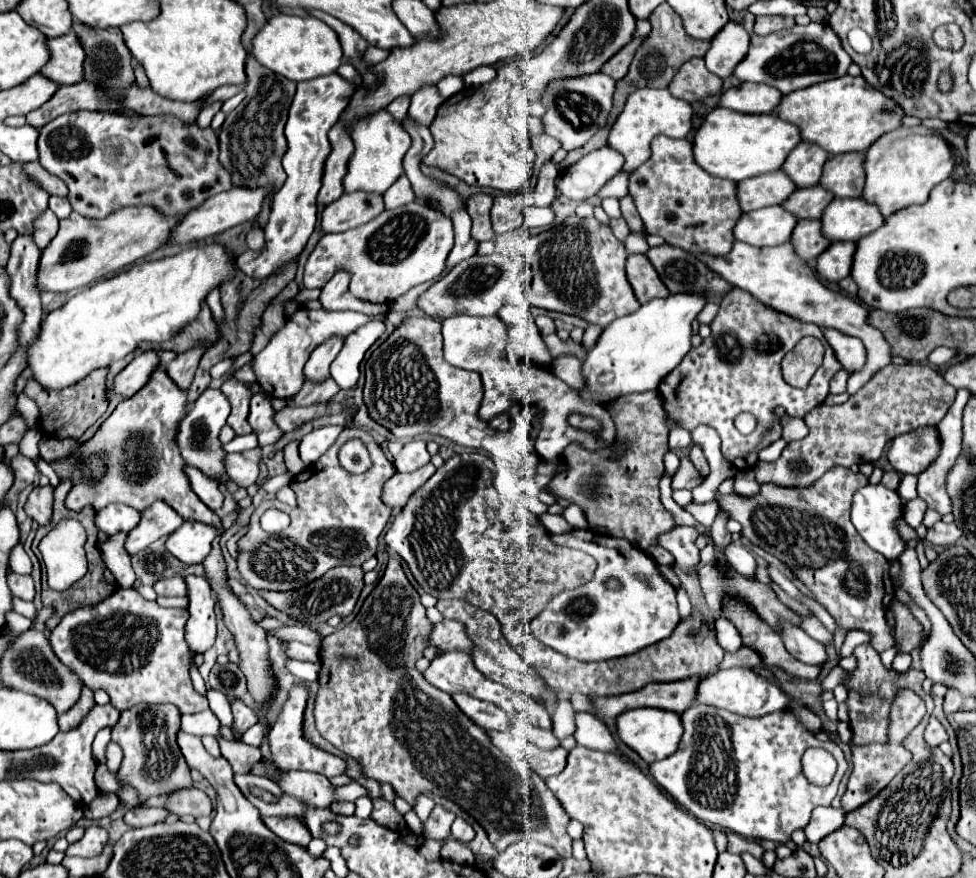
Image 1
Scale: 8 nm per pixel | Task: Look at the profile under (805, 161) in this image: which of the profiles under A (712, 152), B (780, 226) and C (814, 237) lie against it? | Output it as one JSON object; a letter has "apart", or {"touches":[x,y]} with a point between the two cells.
{"A":{"touches":[789,154]},"B":"apart","C":"apart"}

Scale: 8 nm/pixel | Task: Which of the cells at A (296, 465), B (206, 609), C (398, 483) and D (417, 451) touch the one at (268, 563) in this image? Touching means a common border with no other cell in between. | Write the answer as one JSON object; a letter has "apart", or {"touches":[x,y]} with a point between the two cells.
{"A":{"touches":[299,472]},"B":"apart","C":{"touches":[383,494]},"D":{"touches":[393,464]}}

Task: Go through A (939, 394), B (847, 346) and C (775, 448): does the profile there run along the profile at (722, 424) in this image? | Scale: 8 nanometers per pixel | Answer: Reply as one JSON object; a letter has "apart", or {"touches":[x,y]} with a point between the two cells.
{"A":{"touches":[812,408]},"B":{"touches":[832,348]},"C":{"touches":[767,446]}}

